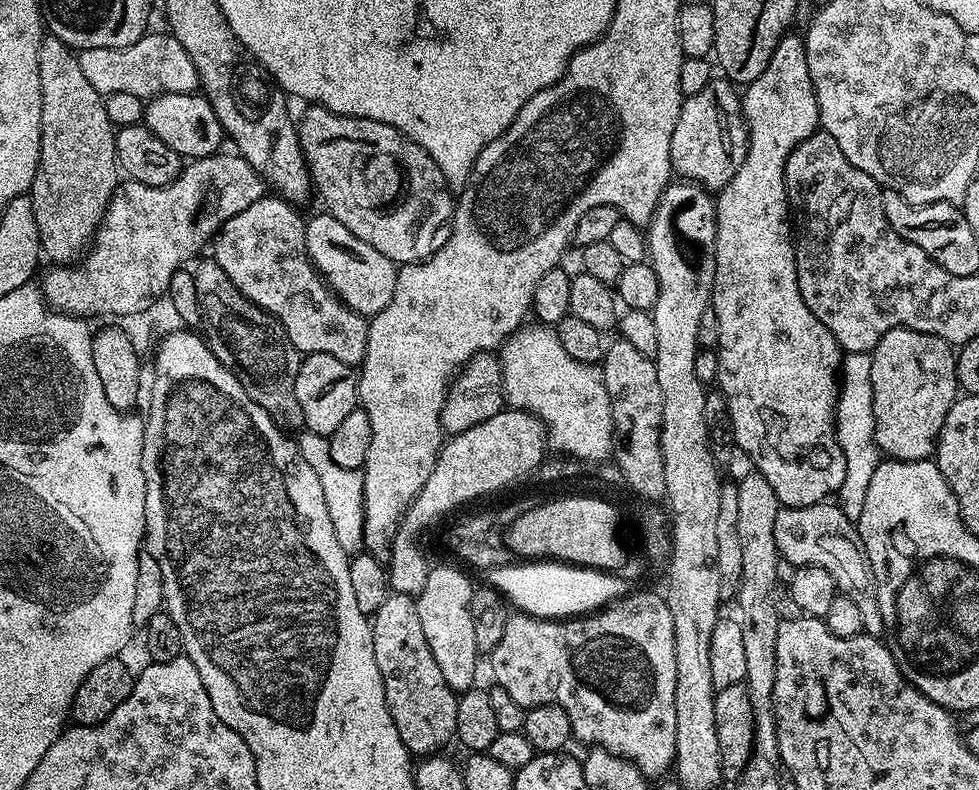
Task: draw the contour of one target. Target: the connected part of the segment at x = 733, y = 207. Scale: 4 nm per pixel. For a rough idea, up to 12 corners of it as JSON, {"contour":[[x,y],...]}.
{"contour":[[804,41],[742,92],[719,189],[716,384],[785,508],[839,493],[842,349],[802,302],[786,158]]}

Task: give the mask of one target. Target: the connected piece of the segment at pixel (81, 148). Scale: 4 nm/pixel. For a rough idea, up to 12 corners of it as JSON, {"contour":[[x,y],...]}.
{"contour":[[56,36],[38,50],[40,251],[79,261],[116,193],[105,97]]}

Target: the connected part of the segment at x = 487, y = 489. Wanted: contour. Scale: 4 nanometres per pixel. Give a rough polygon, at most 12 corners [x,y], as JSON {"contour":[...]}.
{"contour":[[503,410],[453,435],[386,556],[389,589],[426,587],[424,531],[543,462],[548,429]]}

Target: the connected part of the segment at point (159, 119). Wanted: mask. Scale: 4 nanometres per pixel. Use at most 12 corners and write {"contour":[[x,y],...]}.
{"contour":[[207,96],[147,101],[142,123],[189,161],[226,137]]}

